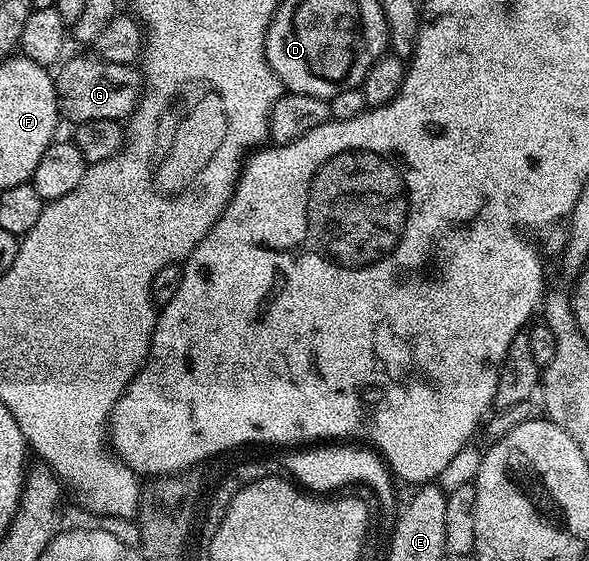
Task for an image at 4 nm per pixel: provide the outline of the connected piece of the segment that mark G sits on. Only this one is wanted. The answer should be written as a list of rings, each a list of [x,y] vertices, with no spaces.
[[[96,55],[73,57],[67,61],[55,73],[57,108],[64,120],[66,117],[70,123],[91,119],[121,121],[137,108],[143,92],[143,78],[134,66],[107,63]]]

